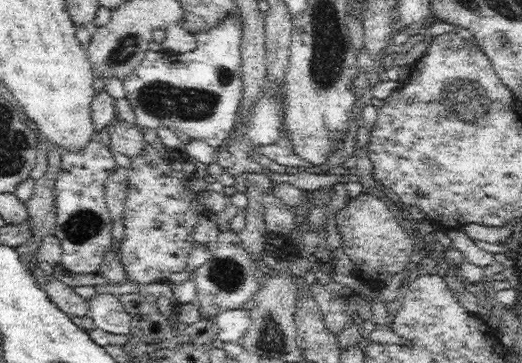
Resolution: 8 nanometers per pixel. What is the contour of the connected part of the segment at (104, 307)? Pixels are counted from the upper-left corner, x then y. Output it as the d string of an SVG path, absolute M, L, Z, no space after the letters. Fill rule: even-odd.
M102 293L88 300L89 316L98 328L112 334L130 333L131 316L116 295Z

